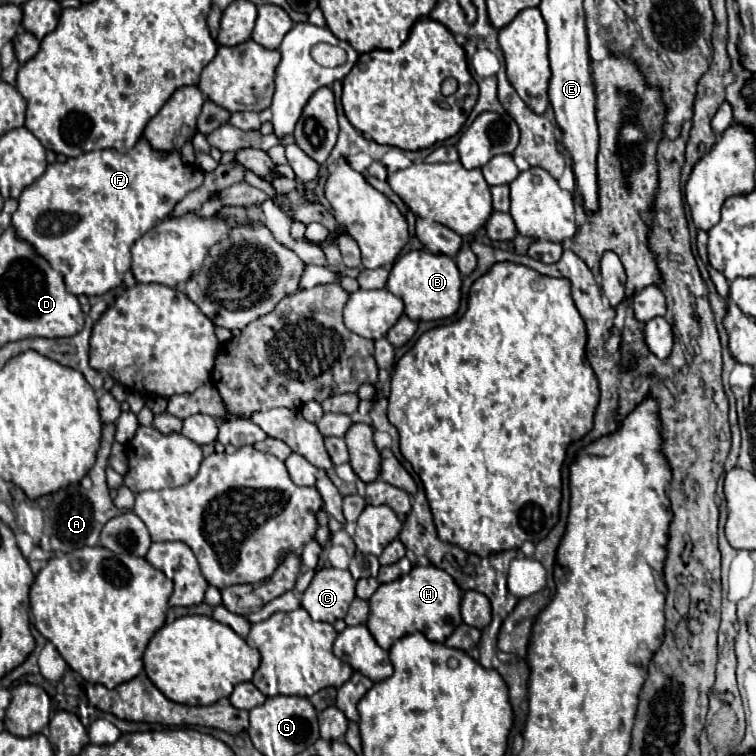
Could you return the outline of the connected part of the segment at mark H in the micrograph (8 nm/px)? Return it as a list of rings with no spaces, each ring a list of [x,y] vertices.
[[[414,566],[410,574],[378,586],[368,600],[370,618],[366,626],[384,650],[390,650],[398,638],[414,632],[422,632],[432,642],[444,642],[462,624],[460,600],[462,590],[456,586],[452,576],[448,576],[448,572],[436,566]]]

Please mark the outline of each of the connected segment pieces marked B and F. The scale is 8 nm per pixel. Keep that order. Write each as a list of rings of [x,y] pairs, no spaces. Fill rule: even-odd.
[[[410,250],[404,256],[400,256],[392,270],[390,278],[386,282],[386,288],[402,298],[406,306],[406,316],[410,320],[442,320],[452,316],[460,306],[460,286],[462,278],[456,268],[456,262],[446,254],[432,254],[430,250]]]
[[[140,138],[128,152],[94,150],[84,152],[66,162],[48,164],[46,172],[20,194],[18,210],[12,216],[12,226],[22,240],[28,240],[50,266],[64,274],[68,292],[80,296],[106,294],[122,284],[124,274],[130,270],[132,244],[160,220],[170,216],[174,206],[204,182],[204,170],[196,164],[184,164],[180,152],[154,150],[148,140]]]

